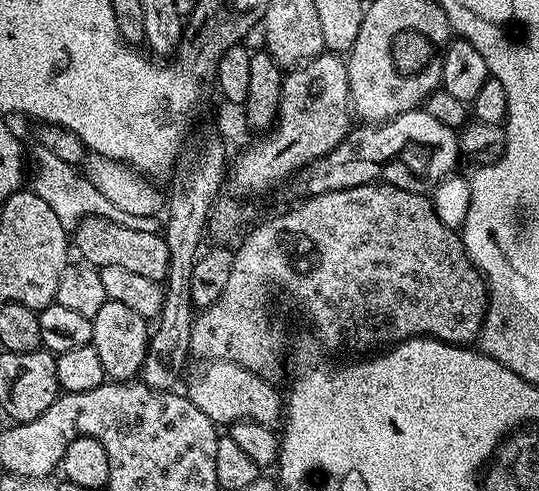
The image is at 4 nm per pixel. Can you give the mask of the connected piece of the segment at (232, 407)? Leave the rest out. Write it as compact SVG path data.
M230 360L207 361L189 369L184 382L184 394L218 426L252 420L272 428L281 421L284 402L281 393L279 396L275 388L264 379L263 375Z

